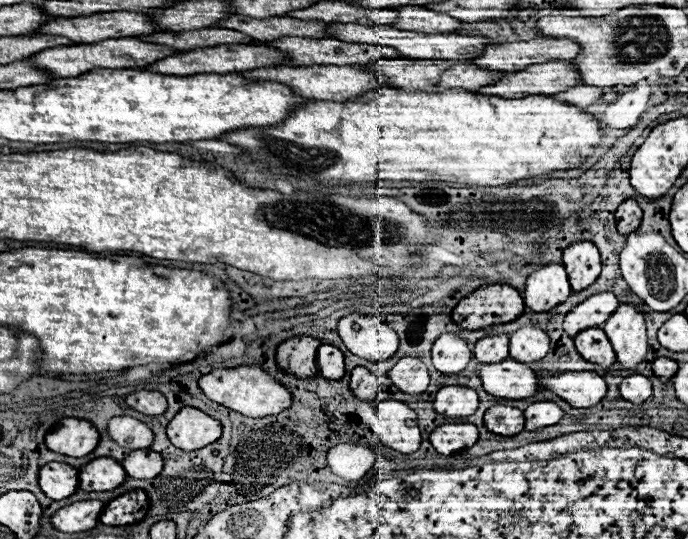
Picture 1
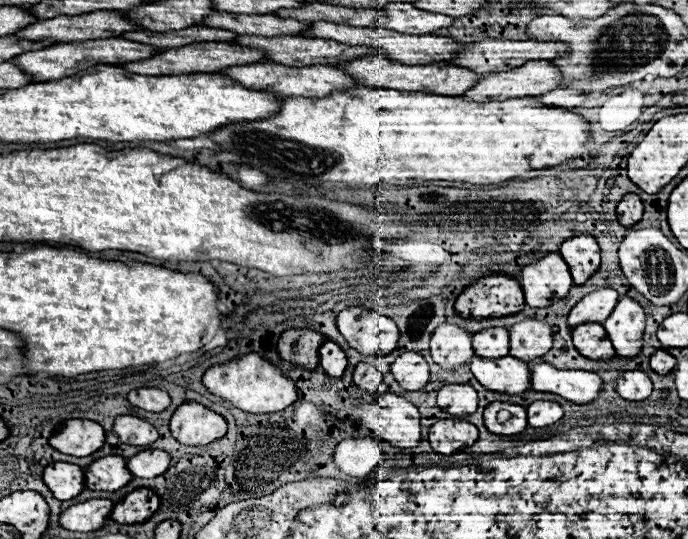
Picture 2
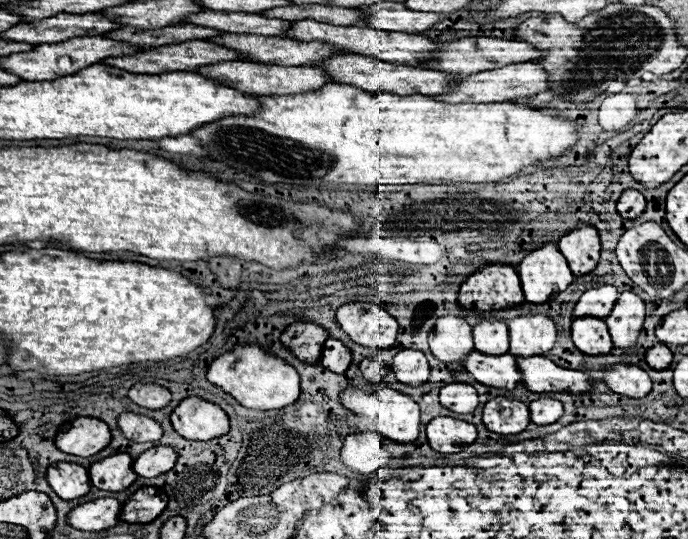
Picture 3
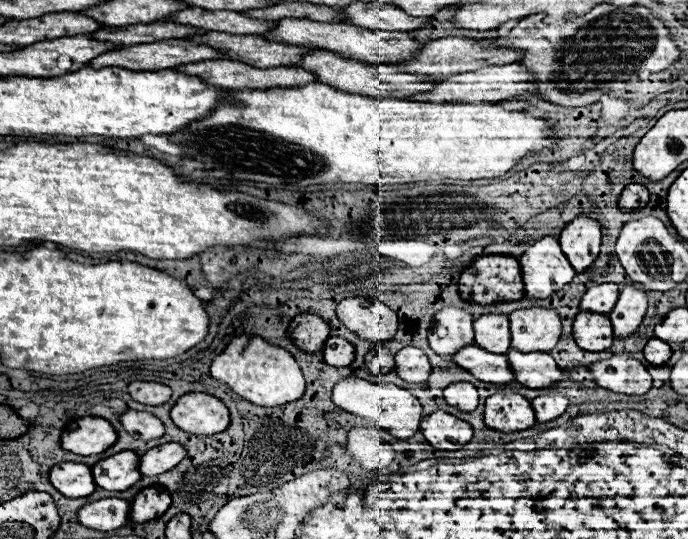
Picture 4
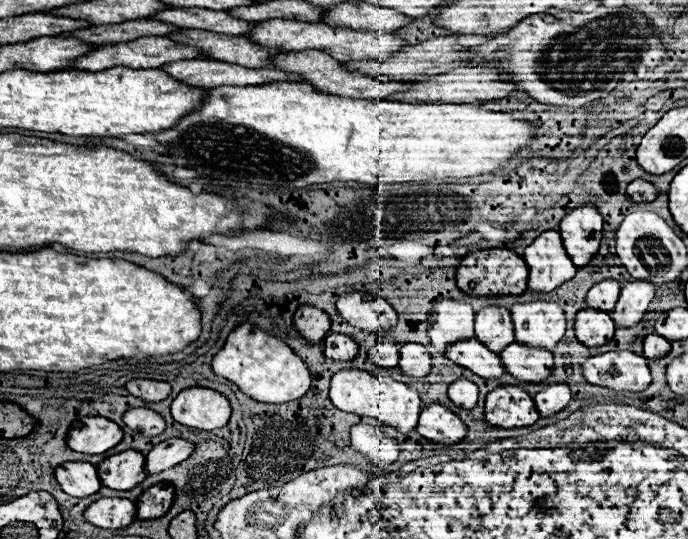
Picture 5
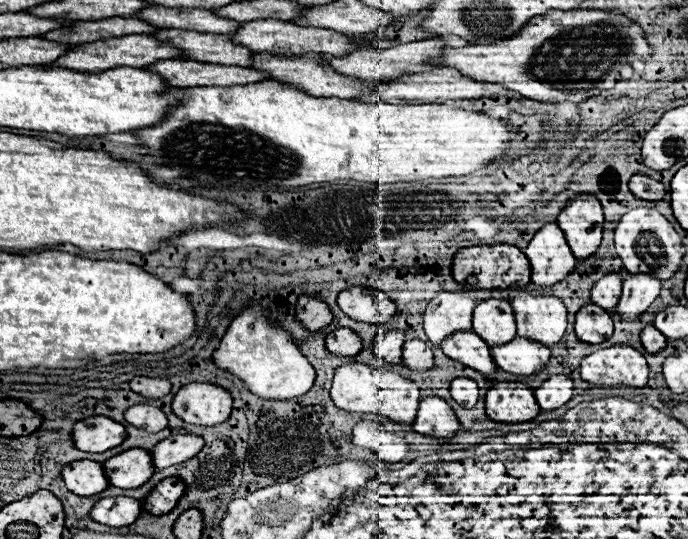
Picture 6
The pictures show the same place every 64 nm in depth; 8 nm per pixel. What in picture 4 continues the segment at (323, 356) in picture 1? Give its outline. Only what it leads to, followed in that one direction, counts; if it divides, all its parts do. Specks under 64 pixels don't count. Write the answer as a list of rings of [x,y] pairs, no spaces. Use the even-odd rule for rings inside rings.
[[[330,336],[324,342],[322,354],[330,366],[348,366],[354,360],[354,346],[340,336]]]

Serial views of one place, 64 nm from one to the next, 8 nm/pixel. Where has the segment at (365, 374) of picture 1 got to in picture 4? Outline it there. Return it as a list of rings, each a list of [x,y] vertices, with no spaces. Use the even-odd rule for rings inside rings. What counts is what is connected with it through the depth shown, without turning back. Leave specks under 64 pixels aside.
[[[376,346],[372,352],[366,354],[366,366],[372,376],[382,376],[394,368],[394,354],[386,346]]]

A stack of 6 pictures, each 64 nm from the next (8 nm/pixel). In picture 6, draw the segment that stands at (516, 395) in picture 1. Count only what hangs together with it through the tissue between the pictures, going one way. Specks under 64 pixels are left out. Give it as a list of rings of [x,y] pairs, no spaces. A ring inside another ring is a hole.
[[[472,330],[454,332],[442,340],[442,350],[452,360],[460,360],[460,364],[468,364],[468,368],[476,368],[478,372],[494,372],[496,362],[488,352],[488,344]]]

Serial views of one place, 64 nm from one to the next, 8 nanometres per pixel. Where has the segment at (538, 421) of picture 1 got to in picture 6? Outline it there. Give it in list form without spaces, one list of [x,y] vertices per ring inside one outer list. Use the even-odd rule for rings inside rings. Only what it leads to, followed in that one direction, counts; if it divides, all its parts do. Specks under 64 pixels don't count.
[[[556,374],[556,376],[544,380],[542,386],[538,390],[534,390],[534,394],[536,394],[536,400],[542,410],[556,410],[572,398],[574,382],[564,374]]]

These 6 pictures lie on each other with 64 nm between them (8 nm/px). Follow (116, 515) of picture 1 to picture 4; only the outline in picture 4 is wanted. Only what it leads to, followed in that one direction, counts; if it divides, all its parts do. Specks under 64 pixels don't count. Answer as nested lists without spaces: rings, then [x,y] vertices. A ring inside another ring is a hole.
[[[148,486],[132,500],[130,518],[132,522],[154,520],[160,518],[168,510],[168,506],[170,506],[170,494],[160,490],[158,486]]]

